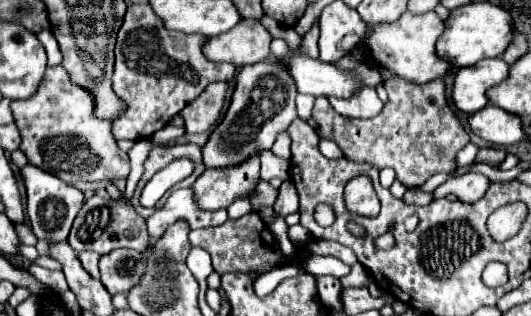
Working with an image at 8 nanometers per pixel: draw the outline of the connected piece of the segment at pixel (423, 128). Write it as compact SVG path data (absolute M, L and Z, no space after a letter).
M392 78L386 80L384 86L388 90L388 102L382 112L370 120L342 118L328 100L316 98L312 118L320 126L318 134L334 140L346 158L370 162L378 170L386 166L394 168L396 178L404 186L420 186L438 172L452 172L456 168L454 156L468 144L470 136L446 104L444 82L436 78L434 82L418 86L414 82L406 82L404 78Z

